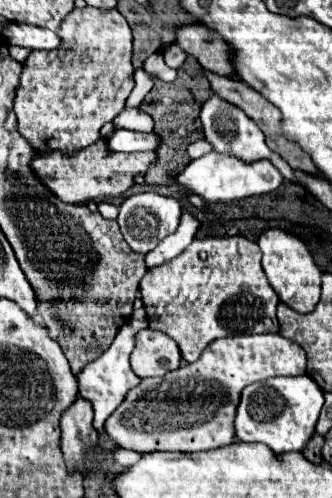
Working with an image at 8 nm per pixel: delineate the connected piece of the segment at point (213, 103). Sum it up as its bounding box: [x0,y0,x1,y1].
[201,95,285,163]

